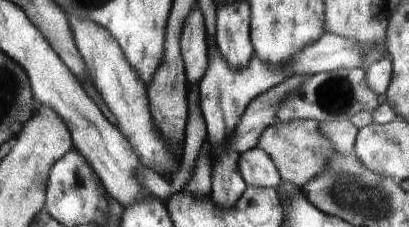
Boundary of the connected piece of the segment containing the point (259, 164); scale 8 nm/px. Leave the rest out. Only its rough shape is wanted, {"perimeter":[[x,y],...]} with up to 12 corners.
{"perimeter":[[259,147],[239,160],[248,186],[277,189],[283,179]]}

